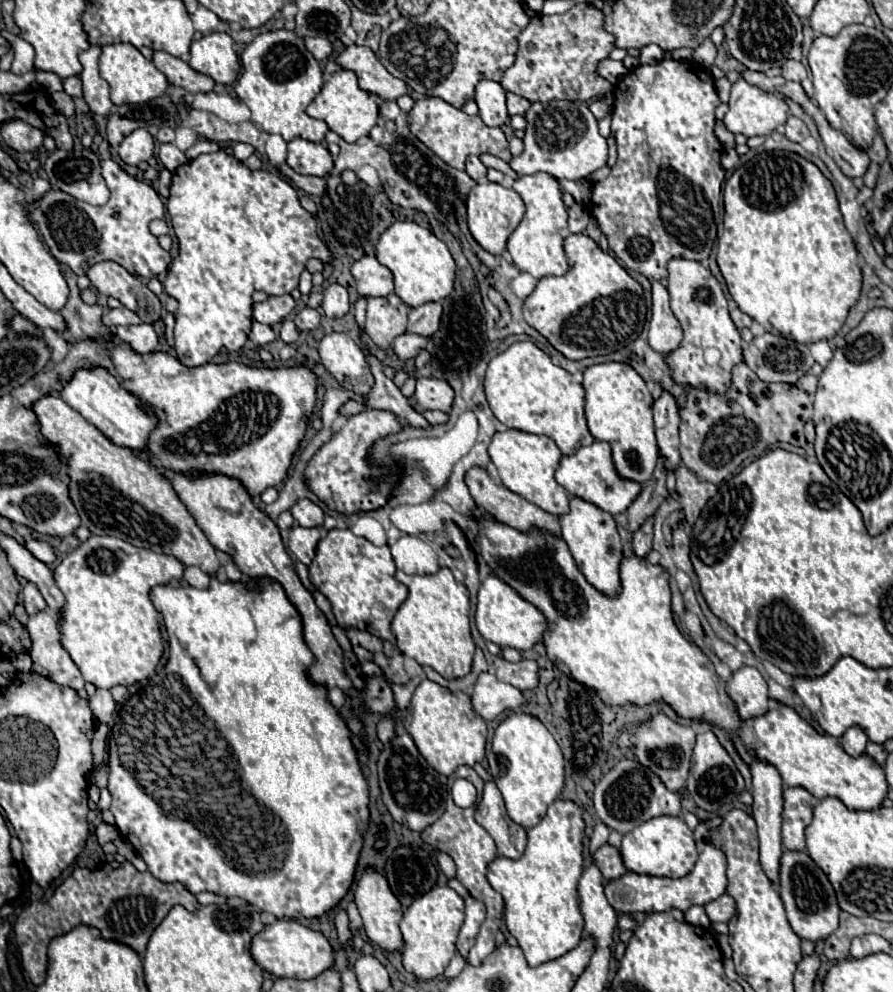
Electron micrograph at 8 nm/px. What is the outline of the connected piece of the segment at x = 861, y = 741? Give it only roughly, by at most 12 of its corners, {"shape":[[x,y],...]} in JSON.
{"shape":[[859,727],[841,737],[845,753],[865,753],[867,735]]}

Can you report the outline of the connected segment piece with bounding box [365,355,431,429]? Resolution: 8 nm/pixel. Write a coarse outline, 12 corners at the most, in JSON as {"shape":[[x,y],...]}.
{"shape":[[367,355],[375,385],[365,397],[373,409],[393,411],[411,427],[429,429],[399,387],[381,371],[381,363]]}

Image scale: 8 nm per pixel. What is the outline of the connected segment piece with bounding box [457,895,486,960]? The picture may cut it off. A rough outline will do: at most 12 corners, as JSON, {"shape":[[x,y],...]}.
{"shape":[[467,895],[457,950],[466,960],[468,942],[475,942],[486,908]]}

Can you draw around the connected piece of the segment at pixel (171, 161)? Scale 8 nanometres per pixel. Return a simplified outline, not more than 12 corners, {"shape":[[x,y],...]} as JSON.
{"shape":[[165,143],[159,147],[159,161],[175,171],[187,163],[183,151]]}

